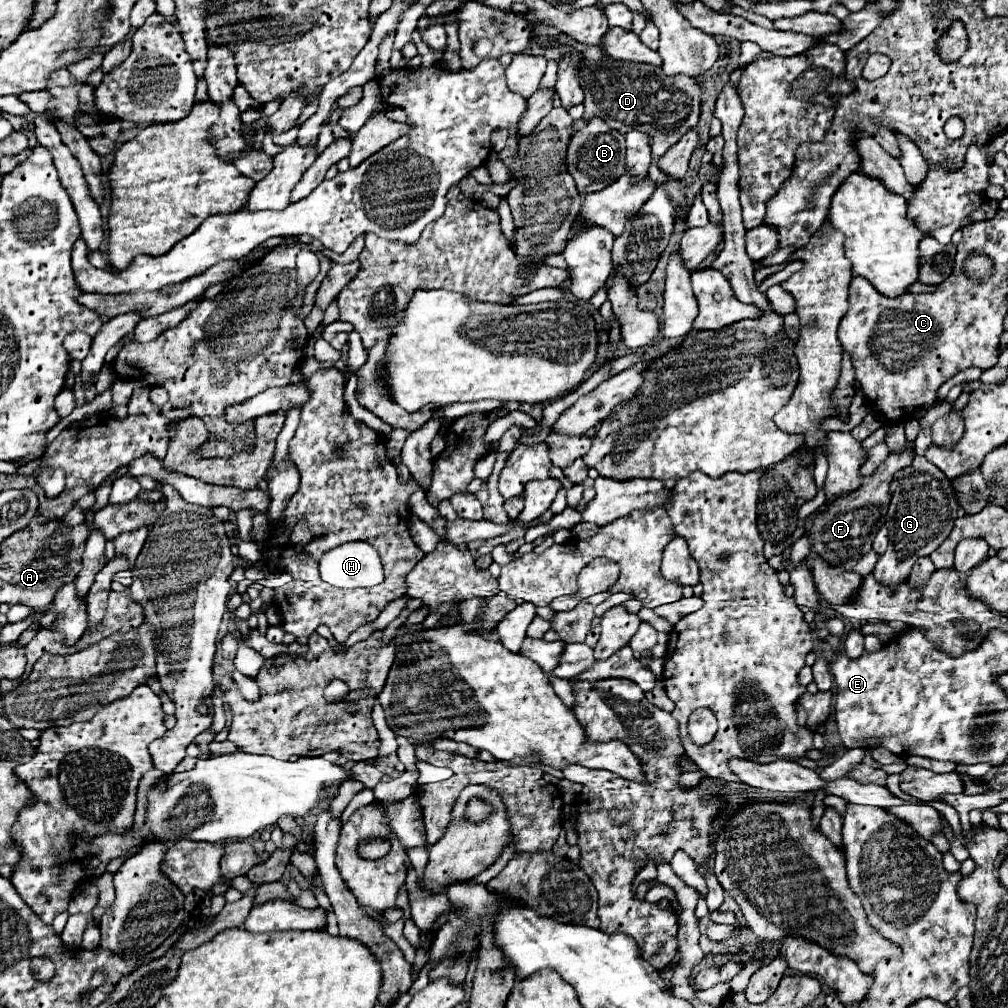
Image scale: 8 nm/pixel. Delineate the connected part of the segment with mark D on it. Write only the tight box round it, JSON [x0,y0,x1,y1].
[525,15,701,159]

